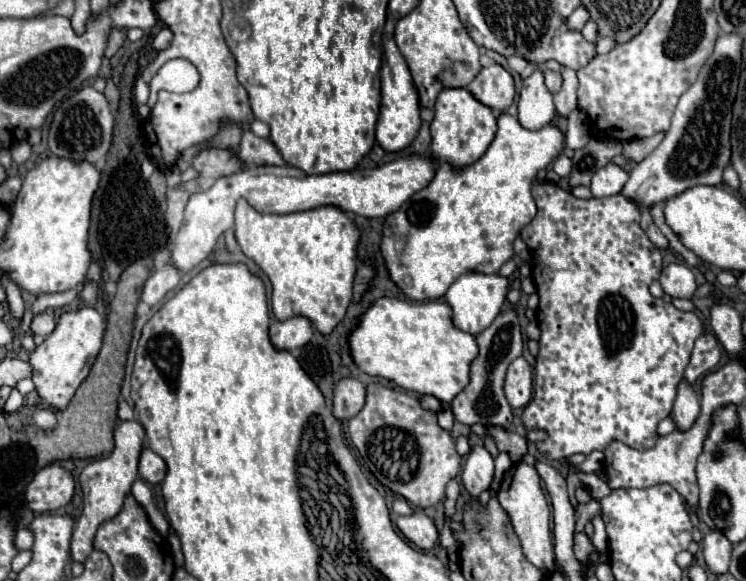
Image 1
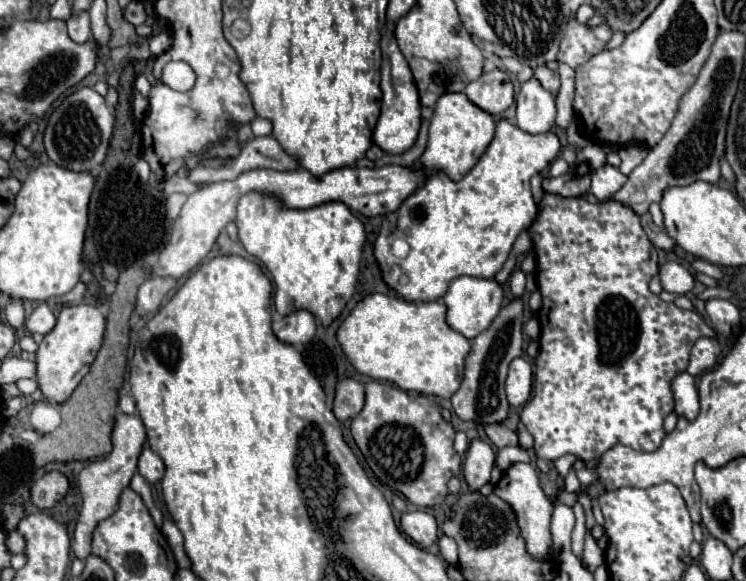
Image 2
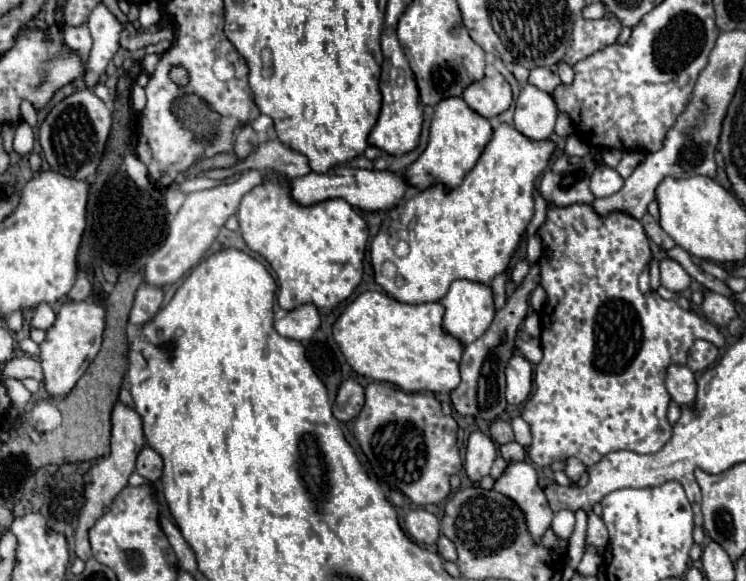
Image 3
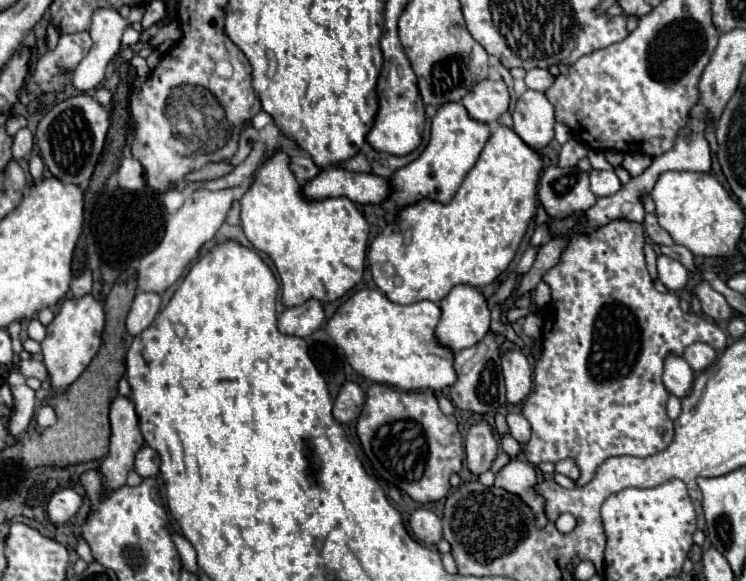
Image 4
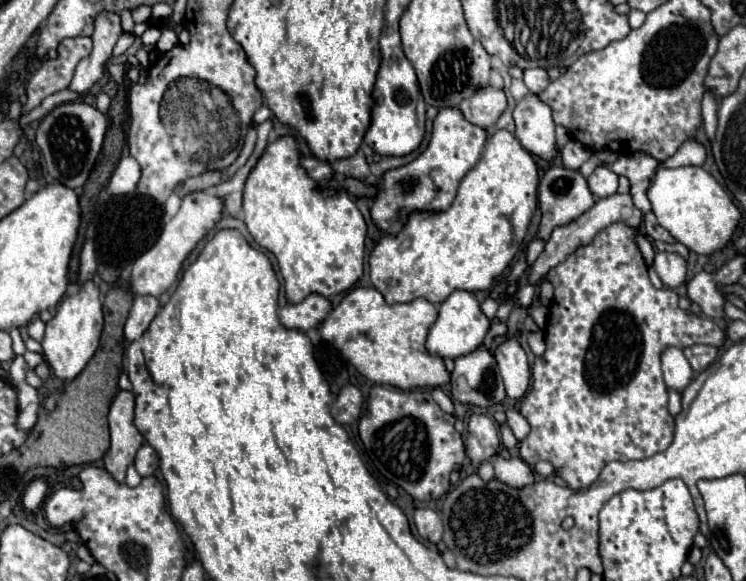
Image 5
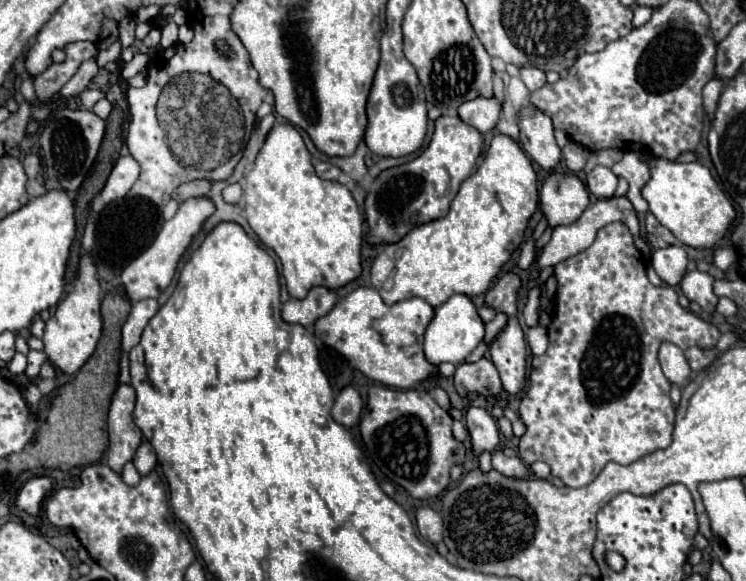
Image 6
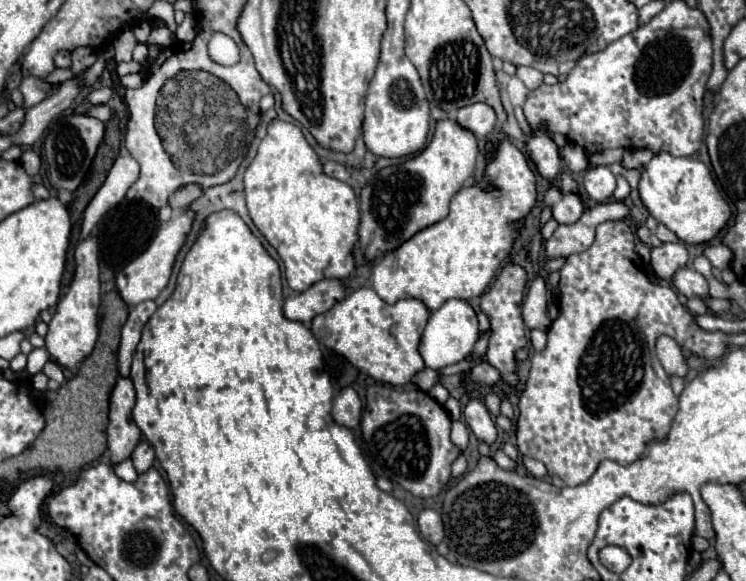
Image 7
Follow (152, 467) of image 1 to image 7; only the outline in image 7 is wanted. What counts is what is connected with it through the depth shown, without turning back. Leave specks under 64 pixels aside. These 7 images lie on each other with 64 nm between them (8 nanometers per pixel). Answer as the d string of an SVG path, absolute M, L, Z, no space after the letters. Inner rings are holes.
M142 440L142 442L136 446L136 450L132 452L132 458L130 458L130 460L134 462L136 472L138 472L138 474L144 474L144 472L150 470L152 464L154 464L154 450L152 450L152 446L150 446L146 440Z

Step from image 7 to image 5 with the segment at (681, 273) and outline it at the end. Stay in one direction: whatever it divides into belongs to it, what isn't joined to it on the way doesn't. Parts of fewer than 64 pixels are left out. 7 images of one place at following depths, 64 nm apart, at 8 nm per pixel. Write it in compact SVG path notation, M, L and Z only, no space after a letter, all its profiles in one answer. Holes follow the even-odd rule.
M708 272L696 274L688 282L688 298L696 302L708 318L724 318L724 294L718 292L716 280Z

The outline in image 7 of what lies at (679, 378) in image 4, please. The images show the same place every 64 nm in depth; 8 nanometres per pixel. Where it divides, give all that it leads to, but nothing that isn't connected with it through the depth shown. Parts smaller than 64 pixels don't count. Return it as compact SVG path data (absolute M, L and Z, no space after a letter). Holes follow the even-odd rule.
M660 336L656 342L656 354L668 376L678 376L678 378L688 376L690 370L686 364L686 354L672 338Z

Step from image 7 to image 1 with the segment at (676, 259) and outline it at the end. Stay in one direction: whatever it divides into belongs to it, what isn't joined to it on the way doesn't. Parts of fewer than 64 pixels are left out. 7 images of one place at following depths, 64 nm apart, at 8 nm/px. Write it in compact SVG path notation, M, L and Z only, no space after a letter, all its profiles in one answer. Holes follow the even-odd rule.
M670 264L662 270L660 276L662 290L672 298L686 298L690 300L696 292L696 280L692 270L686 264Z

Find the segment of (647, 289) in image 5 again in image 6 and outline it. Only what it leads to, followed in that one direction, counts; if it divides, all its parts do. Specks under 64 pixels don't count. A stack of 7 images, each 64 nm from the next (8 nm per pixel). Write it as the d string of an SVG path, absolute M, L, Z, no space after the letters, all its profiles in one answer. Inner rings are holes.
M622 222L604 226L590 248L554 266L552 276L558 282L558 290L554 316L548 326L550 342L546 354L534 356L532 360L530 388L520 402L520 418L526 424L526 434L520 438L518 454L528 466L536 460L550 464L552 476L570 488L582 488L608 462L630 464L670 446L674 406L670 402L670 382L664 378L658 362L658 348L662 342L672 342L678 348L714 348L720 330L712 322L682 308L674 288L656 288L650 284L644 258Z

